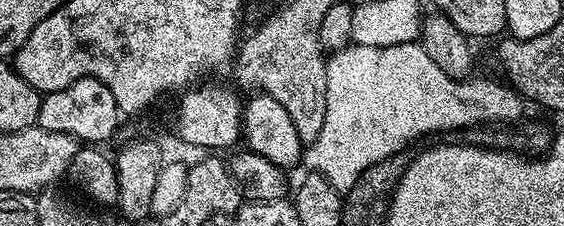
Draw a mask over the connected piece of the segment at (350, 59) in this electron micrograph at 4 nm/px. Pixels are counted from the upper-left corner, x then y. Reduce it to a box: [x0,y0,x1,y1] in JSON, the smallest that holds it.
[302,43,524,194]

